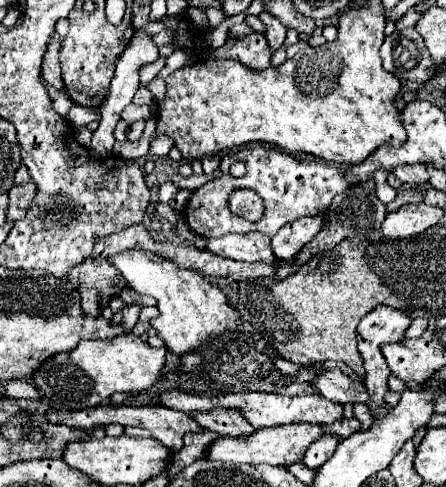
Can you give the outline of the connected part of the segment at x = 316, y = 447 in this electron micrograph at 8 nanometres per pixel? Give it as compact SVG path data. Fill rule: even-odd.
M322 436L320 440L316 440L316 442L306 450L302 462L304 462L308 468L316 470L316 468L320 468L320 464L324 464L324 462L334 454L334 450L336 450L338 444L340 444L340 440L338 440L336 436Z

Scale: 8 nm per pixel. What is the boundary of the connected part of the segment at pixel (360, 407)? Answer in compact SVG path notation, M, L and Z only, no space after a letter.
M356 404L354 406L354 418L360 420L362 424L362 430L370 428L374 424L374 416L372 416L372 410L366 406L366 404Z

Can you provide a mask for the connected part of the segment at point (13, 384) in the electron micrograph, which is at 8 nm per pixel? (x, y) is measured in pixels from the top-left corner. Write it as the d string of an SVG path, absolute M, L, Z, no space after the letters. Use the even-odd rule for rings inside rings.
M10 380L4 388L6 388L6 396L8 396L8 398L40 400L40 392L38 392L28 380Z

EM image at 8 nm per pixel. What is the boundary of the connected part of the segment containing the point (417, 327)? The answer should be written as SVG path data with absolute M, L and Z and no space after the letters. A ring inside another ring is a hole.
M416 318L412 320L411 325L405 333L405 338L416 338L422 335L428 326L428 322L428 318Z

